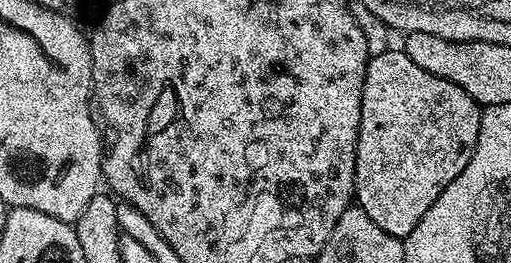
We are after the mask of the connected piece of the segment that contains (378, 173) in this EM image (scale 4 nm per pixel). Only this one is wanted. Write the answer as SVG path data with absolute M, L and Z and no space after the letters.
M387 50L384 53L371 56L366 63L366 73L364 74L360 130L356 146L354 194L357 207L362 208L364 214L368 214L368 218L372 218L372 222L376 222L376 226L380 226L380 230L384 230L388 234L399 238L412 234L412 230L416 230L420 218L424 218L424 214L428 214L428 206L432 206L432 202L436 202L436 198L440 198L440 194L444 194L448 182L452 182L452 178L456 178L456 174L460 174L460 170L464 170L464 166L468 166L468 158L472 158L472 150L476 150L481 117L482 108L468 94L464 94L464 90L460 90L460 86L456 86L444 78L436 78L436 74L428 74L428 70L420 70L420 66L416 66L416 62L412 62L412 58L408 58L408 54L404 50L398 50L398 52Z

